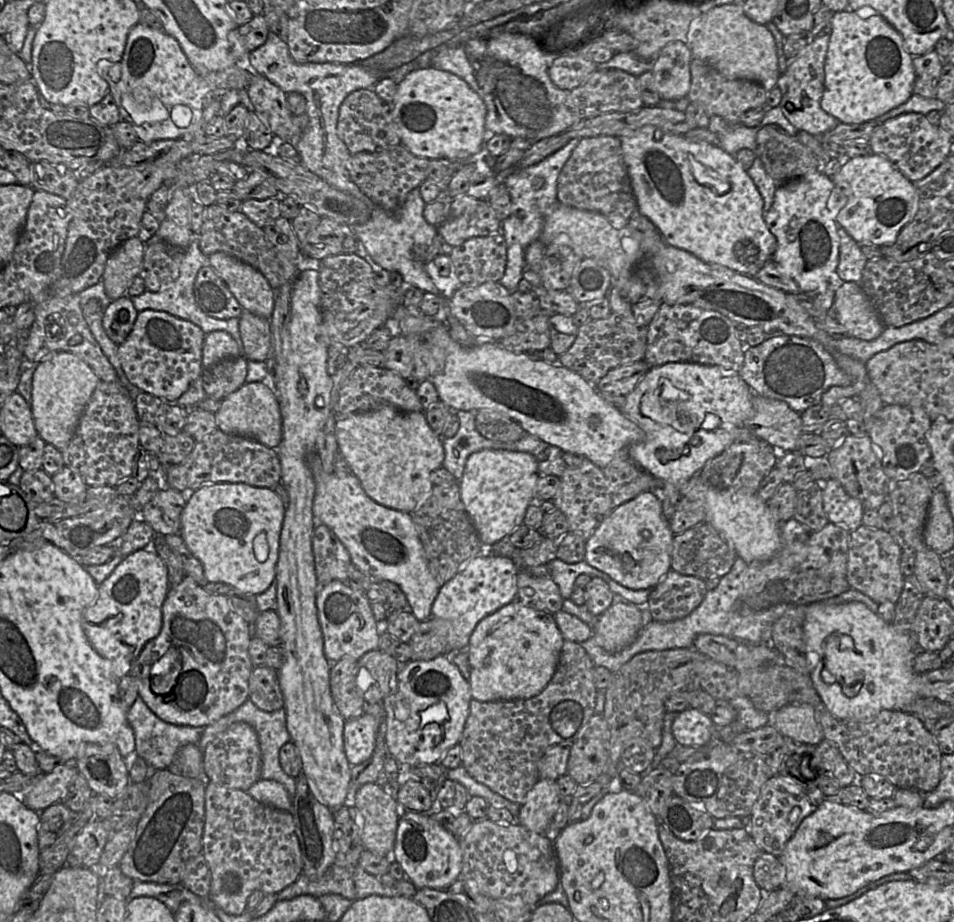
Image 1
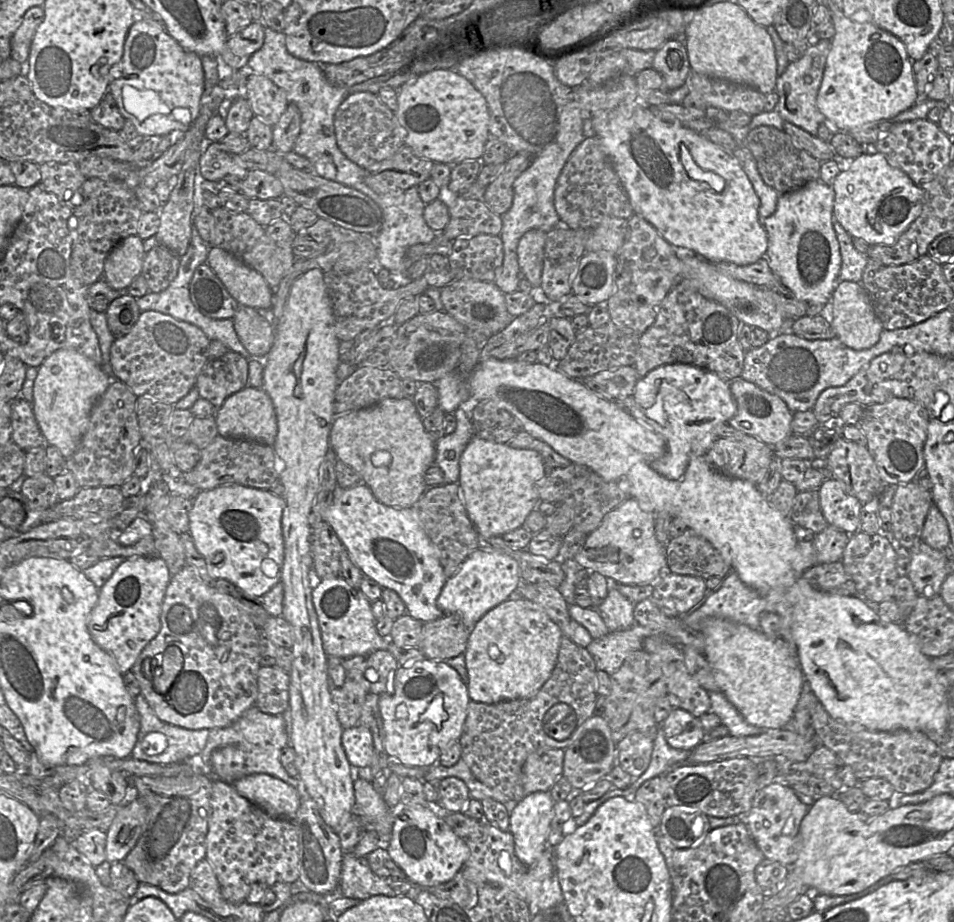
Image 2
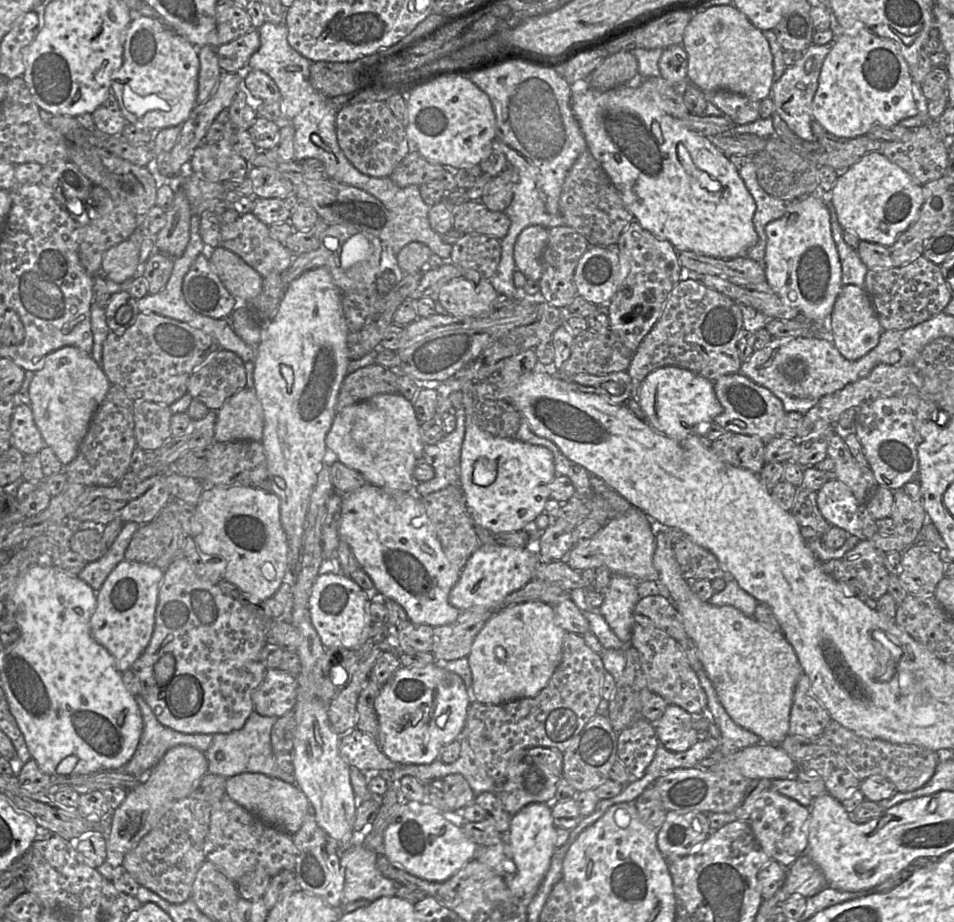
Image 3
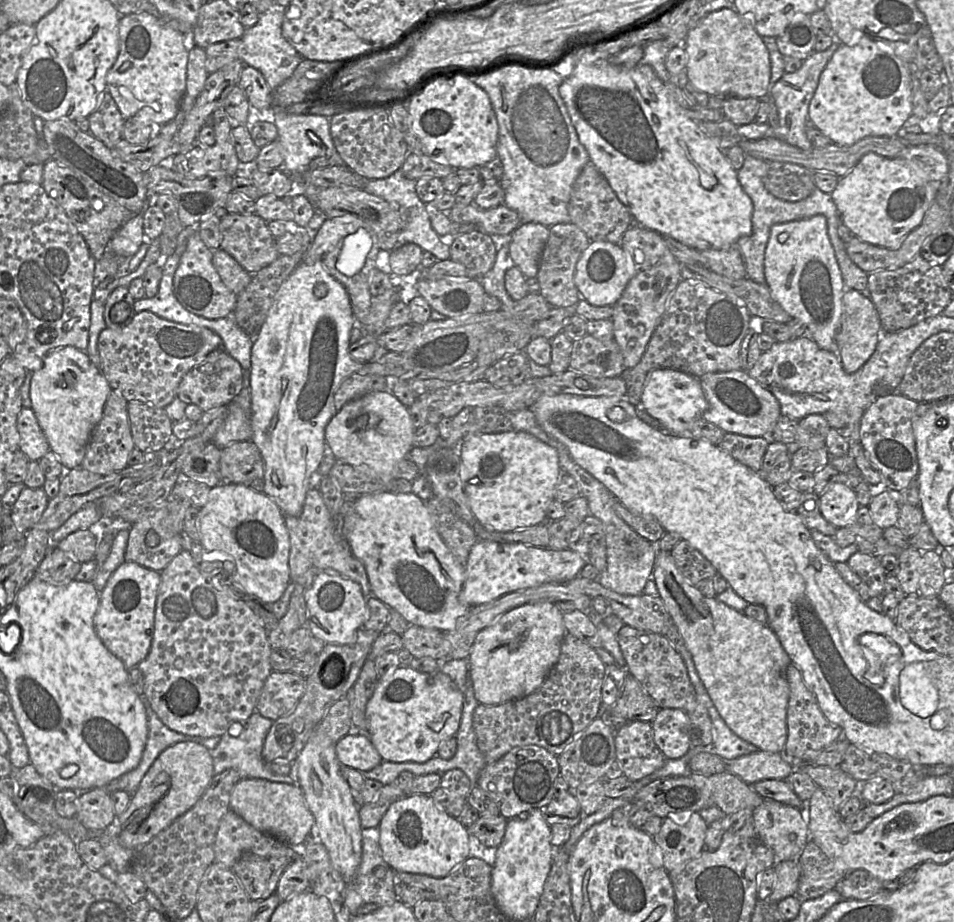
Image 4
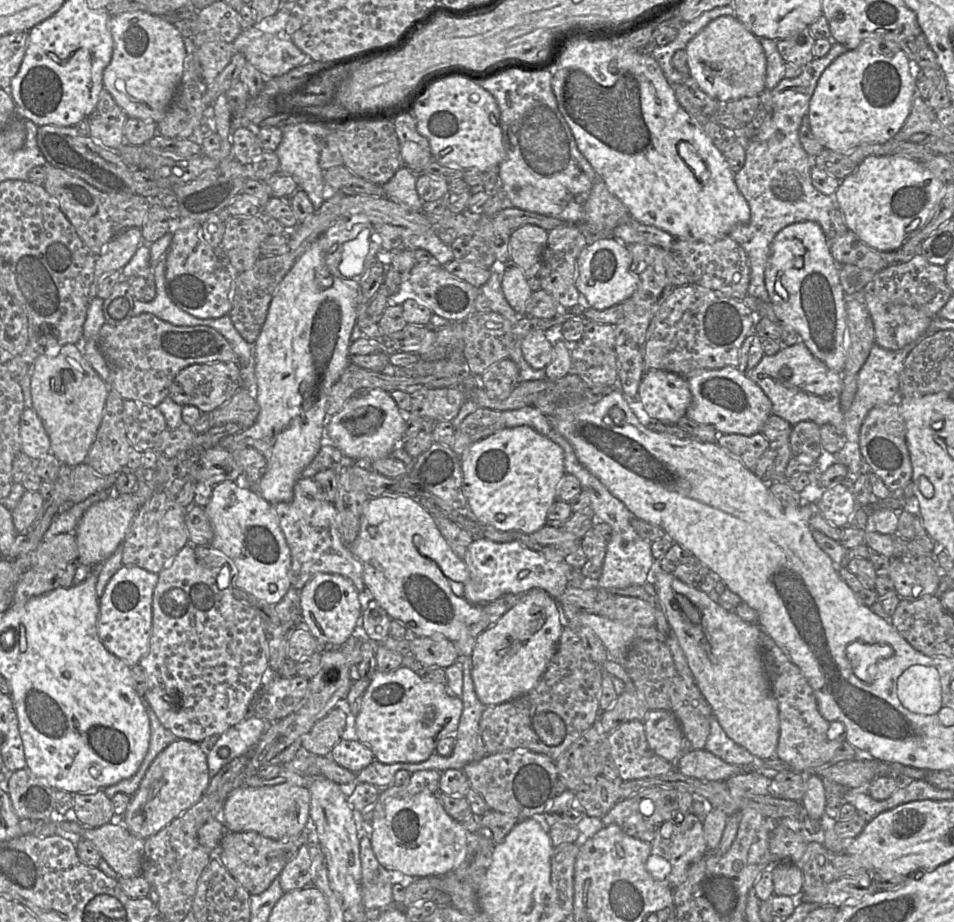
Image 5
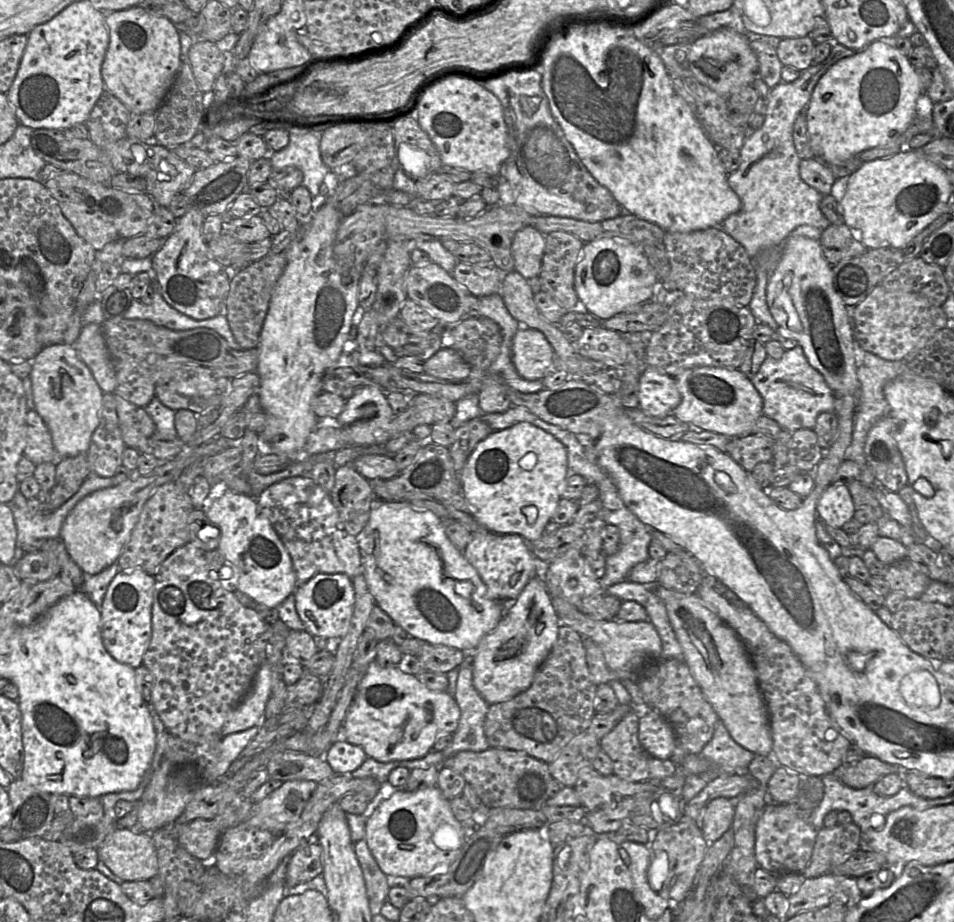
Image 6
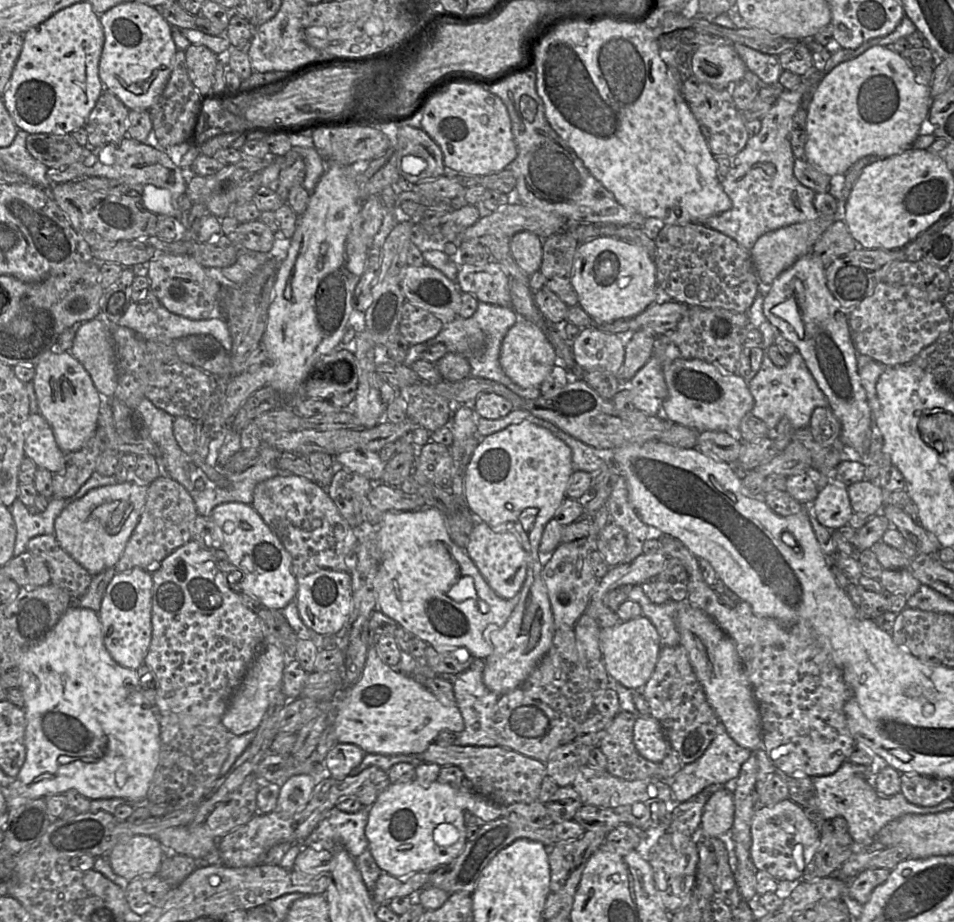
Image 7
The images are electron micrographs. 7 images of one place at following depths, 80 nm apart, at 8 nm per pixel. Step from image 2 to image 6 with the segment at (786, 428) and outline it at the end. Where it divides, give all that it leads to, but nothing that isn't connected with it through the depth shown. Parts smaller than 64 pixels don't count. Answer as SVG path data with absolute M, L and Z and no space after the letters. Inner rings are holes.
M694 367L676 376L675 381L681 402L672 414L694 429L719 433L729 438L745 436L751 434L756 420L763 415L760 393L739 369Z

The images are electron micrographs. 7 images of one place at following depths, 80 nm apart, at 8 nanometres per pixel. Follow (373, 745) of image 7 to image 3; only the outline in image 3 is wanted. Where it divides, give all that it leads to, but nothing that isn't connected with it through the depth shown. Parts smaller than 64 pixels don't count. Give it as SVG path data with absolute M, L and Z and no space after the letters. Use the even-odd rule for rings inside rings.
M435 663L425 667L399 667L393 677L380 688L374 707L379 722L379 747L391 761L401 765L430 764L440 760L445 746L462 732L470 706L468 692L461 677L438 667Z

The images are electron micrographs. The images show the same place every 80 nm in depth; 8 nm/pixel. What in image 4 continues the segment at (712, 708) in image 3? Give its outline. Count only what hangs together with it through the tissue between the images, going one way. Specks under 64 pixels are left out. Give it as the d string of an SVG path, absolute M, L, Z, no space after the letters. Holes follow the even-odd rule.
M711 698L703 704L713 726L712 753L731 760L756 752L758 748L735 735L725 724Z

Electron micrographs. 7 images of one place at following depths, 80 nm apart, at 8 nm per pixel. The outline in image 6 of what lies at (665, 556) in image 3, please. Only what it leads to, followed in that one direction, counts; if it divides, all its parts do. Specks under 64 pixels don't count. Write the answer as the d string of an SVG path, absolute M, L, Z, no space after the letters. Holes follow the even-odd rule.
M660 588L658 595L665 603L669 620L683 651L683 661L732 739L755 755L771 756L773 742L767 708L750 656L741 639L697 594L686 595Z

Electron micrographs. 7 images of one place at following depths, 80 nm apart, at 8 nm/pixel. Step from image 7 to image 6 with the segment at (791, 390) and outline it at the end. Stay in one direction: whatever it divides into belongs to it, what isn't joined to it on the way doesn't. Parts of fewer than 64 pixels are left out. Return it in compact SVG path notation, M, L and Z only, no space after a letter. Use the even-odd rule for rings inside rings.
M800 345L785 350L778 360L767 355L751 381L763 399L763 415L790 432L813 429L820 413L835 411L836 395L823 375L809 364Z

